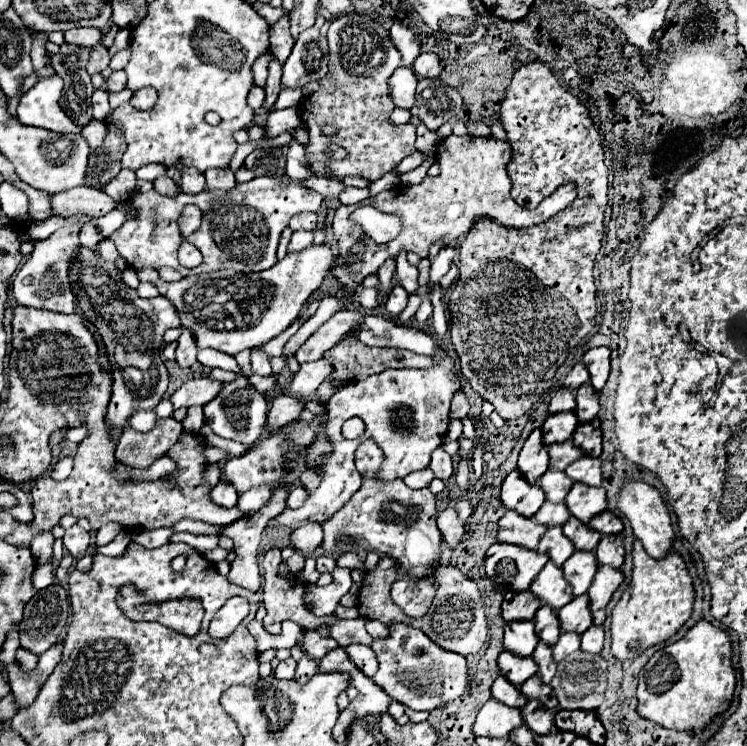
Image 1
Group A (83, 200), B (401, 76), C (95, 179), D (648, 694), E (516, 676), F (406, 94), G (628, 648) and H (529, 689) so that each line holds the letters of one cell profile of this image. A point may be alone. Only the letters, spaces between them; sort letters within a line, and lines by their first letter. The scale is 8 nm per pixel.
A
B F
C
D
E
G
H

